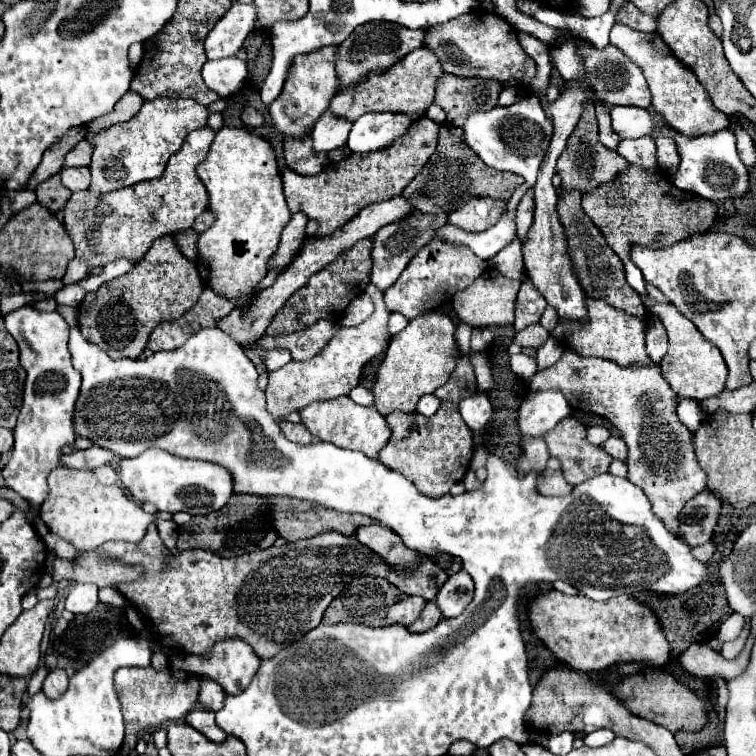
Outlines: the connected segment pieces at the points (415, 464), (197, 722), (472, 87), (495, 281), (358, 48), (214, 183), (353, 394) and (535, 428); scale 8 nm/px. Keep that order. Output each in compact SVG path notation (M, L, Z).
M442 404L442 408L430 418L416 412L392 412L392 416L386 416L386 422L392 428L392 438L380 452L378 460L384 462L388 468L400 470L408 480L418 486L420 492L438 498L448 494L450 488L464 478L472 458L474 442L470 428L454 406Z
M204 708L190 710L184 720L186 720L192 728L196 728L198 732L202 732L204 736L208 736L210 740L214 740L216 744L220 744L220 742L226 740L226 732L216 724L212 710L204 710Z
M444 74L444 78L440 78L438 86L436 86L436 104L446 110L446 122L452 124L452 126L458 126L462 128L468 114L472 112L488 112L492 110L492 106L496 106L498 102L498 94L502 92L502 86L500 82L496 80L478 80L478 78L458 78L458 76L450 76L450 74Z
M490 268L486 270L476 282L464 290L460 290L452 298L452 308L458 314L462 324L468 324L472 328L484 328L484 326L506 326L514 324L514 306L516 306L516 296L518 296L520 282L504 278L498 270Z
M366 22L358 26L348 40L342 42L342 48L338 52L338 78L340 78L340 88L346 90L360 82L368 72L372 70L386 70L390 68L396 60L402 60L410 50L416 50L424 44L426 40L426 30L410 30L394 22Z
M222 128L220 132L216 132L208 158L196 168L196 172L210 194L210 212L216 214L216 222L206 232L202 232L198 240L196 266L200 278L216 294L236 300L236 306L244 306L252 296L252 288L266 276L266 262L276 252L280 232L292 218L292 212L286 206L274 148L270 146L270 142L246 132L244 128Z
M362 386L352 388L348 396L350 396L356 404L360 404L360 406L372 406L372 402L374 402L372 392L370 392L370 390L366 390L366 388L362 388Z
M556 390L530 392L520 406L518 426L524 436L542 438L568 414L570 414L570 406L564 394Z

